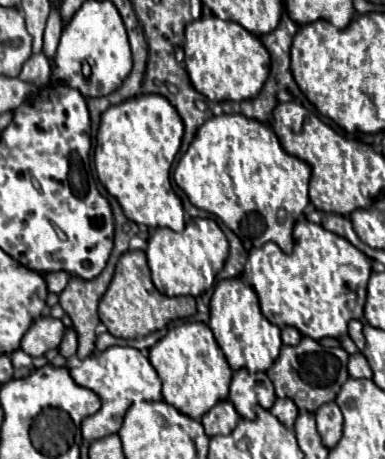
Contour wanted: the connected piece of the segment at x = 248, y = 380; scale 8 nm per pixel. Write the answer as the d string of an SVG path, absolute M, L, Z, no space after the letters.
M238 369L234 371L228 399L236 407L238 415L246 419L254 419L256 405L270 409L276 395L272 381L266 377L266 373L248 373L246 369Z

